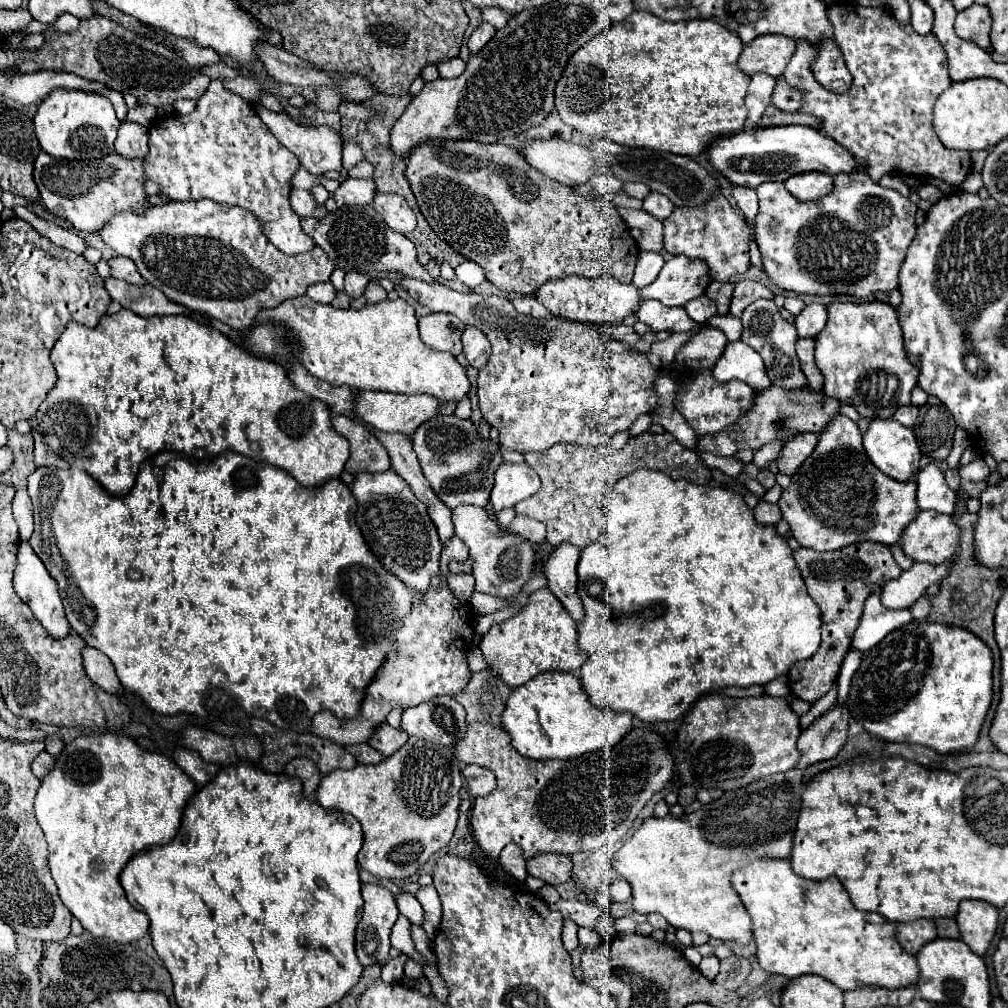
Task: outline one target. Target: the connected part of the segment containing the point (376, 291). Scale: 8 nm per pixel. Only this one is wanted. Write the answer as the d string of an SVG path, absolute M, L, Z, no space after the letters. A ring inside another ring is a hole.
M371 282L363 294L367 298L367 304L375 304L375 302L381 302L387 298L387 292L377 284L377 282Z

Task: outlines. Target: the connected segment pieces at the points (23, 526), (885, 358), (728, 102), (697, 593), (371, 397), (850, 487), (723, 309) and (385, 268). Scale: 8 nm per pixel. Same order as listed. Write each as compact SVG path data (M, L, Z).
M27 488L17 490L17 494L13 498L13 516L19 524L21 540L29 540L31 532L33 532L33 510L31 510L31 500L27 494Z
M885 302L867 304L831 304L827 306L827 326L817 334L815 360L825 376L823 390L847 404L853 404L863 418L891 418L899 406L911 404L911 390L917 384L919 370L907 360L903 350L903 334L897 320L897 310Z
M633 12L623 22L585 42L569 60L555 88L555 110L561 120L589 138L607 138L621 146L651 148L697 156L721 136L737 134L747 118L745 92L749 76L737 68L743 42L713 20L665 22L651 12Z
M639 468L625 478L621 478L615 490L609 494L609 506L605 516L605 534L591 546L581 552L581 560L577 566L579 574L579 596L583 600L585 618L579 626L579 646L589 654L587 662L579 668L579 678L583 682L589 700L595 706L611 708L617 712L631 712L643 722L663 722L675 720L687 712L693 700L699 694L723 688L723 686L739 686L747 688L753 684L767 684L777 676L789 672L791 664L799 660L811 658L821 642L821 610L807 594L801 572L793 560L793 552L783 536L775 532L775 526L757 524L753 510L747 508L743 496L733 490L695 486L687 480L673 480L667 474L651 468Z
M357 392L353 396L353 412L359 416L361 422L369 424L375 430L387 432L387 434L405 434L413 436L413 432L427 420L437 414L441 406L441 400L427 396L427 394L387 394L387 392Z
M837 416L823 430L813 454L805 466L793 474L777 506L793 538L801 546L819 552L839 550L859 540L873 540L887 546L895 544L903 528L919 514L915 482L897 482L875 468L871 460L867 462L861 432L847 416Z
M711 282L705 290L707 298L711 298L717 306L719 314L727 314L729 312L729 298L733 294L733 284L731 282Z
M347 178L341 182L341 186L335 190L333 198L337 200L339 210L329 212L323 220L315 218L303 218L303 230L315 240L317 246L323 248L323 252L329 256L329 260L335 264L335 268L341 268L343 272L363 272L363 274L379 274L379 272L399 272L409 278L419 278L425 282L435 282L435 278L417 262L417 250L415 244L403 236L393 232L383 218L375 212L375 208L369 204L375 198L375 180L373 178Z

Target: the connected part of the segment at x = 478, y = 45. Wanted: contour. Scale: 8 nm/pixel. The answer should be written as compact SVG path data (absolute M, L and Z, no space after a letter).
M483 22L479 28L475 28L475 32L469 36L469 40L467 40L467 46L469 46L469 52L471 54L477 54L491 38L493 38L493 34L495 34L497 30L491 26L491 24L487 24L487 22Z

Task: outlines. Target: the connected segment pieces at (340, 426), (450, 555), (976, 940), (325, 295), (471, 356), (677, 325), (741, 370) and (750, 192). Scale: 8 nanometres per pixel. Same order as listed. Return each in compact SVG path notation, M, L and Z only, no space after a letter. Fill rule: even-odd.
M335 416L331 422L333 422L333 428L341 436L345 436L351 444L351 456L345 464L345 470L349 474L385 472L391 468L385 446L361 422L351 420L347 416Z
M457 536L447 540L443 544L443 552L441 552L441 574L447 576L447 572L449 572L449 560L467 560L467 556L469 556L467 546L463 546L463 542L457 540Z
M963 900L957 914L961 940L979 956L983 956L995 938L999 912L995 906L979 900Z
M323 282L323 284L315 284L315 286L309 286L305 296L309 296L313 302L319 302L319 304L331 304L331 300L335 298L335 288L331 282Z
M467 326L463 332L463 354L467 356L469 364L475 368L483 368L491 356L491 344L487 336L475 328Z
M645 300L641 302L637 310L637 318L645 322L653 332L699 332L701 324L695 324L687 316L683 308L669 308L659 304L657 300Z
M741 340L727 342L721 358L717 360L715 368L711 370L715 380L729 382L729 380L741 380L749 384L753 390L763 390L771 384L767 370L763 366L761 356Z
M735 186L733 188L733 196L741 208L741 212L753 220L757 216L757 194L753 188L747 188L747 186Z

